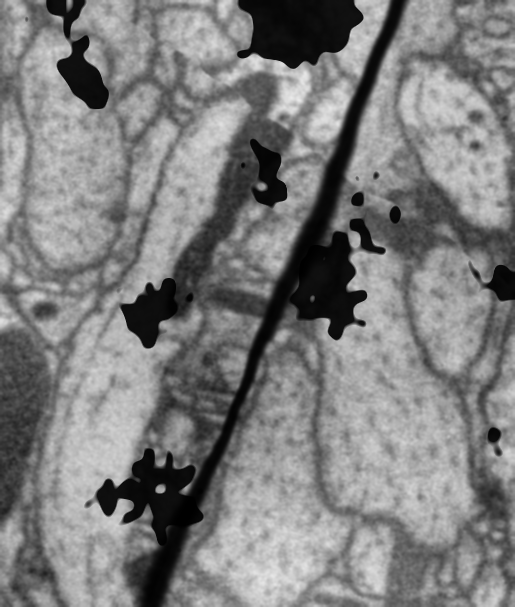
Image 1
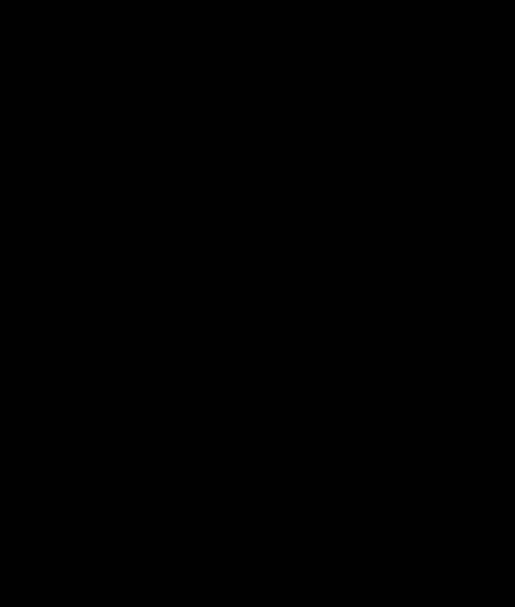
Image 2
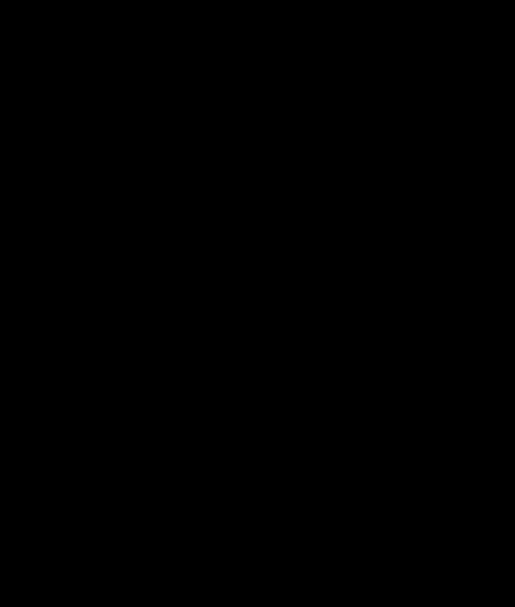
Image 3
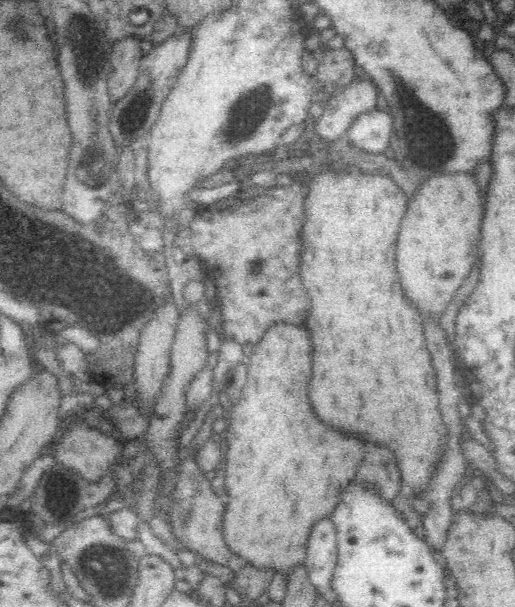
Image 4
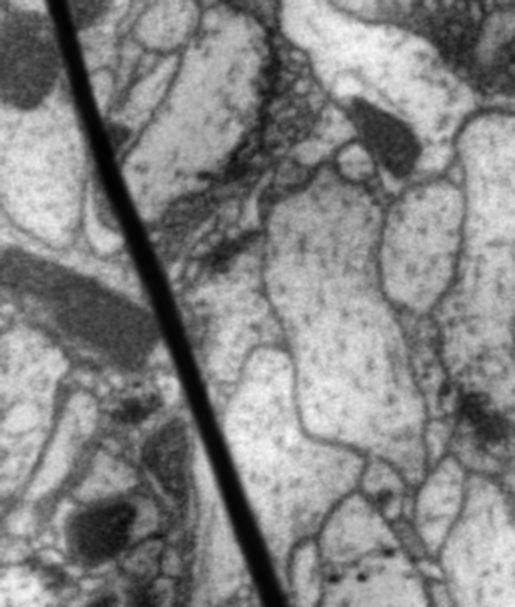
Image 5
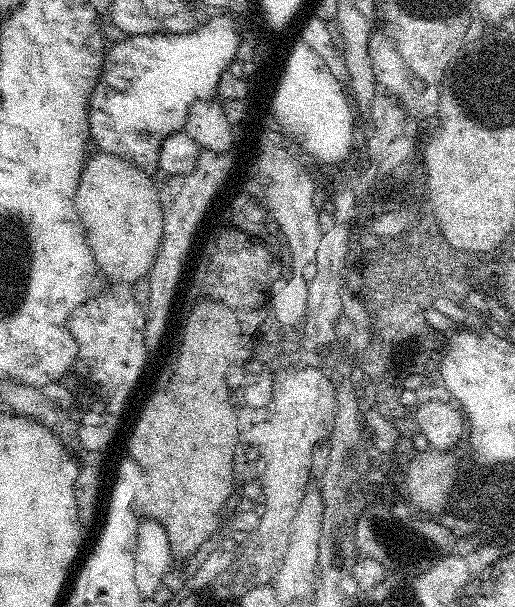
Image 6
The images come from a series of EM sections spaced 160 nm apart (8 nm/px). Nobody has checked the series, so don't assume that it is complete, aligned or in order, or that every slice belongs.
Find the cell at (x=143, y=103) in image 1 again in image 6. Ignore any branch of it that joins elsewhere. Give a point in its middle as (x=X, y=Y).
(x=388, y=68)

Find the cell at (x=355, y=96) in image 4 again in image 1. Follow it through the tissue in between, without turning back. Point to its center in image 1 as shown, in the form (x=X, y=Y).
(x=336, y=112)

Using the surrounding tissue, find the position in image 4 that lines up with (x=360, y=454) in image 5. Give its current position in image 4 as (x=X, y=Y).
(x=371, y=414)

